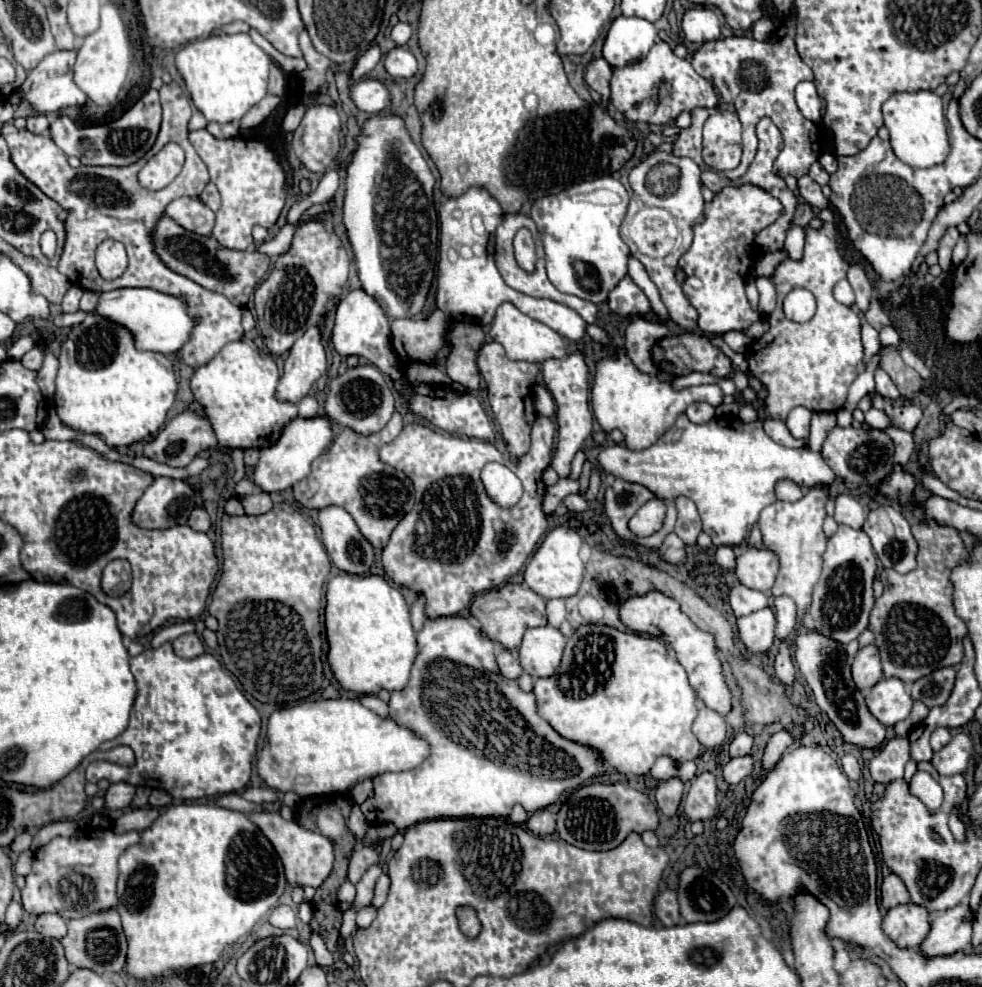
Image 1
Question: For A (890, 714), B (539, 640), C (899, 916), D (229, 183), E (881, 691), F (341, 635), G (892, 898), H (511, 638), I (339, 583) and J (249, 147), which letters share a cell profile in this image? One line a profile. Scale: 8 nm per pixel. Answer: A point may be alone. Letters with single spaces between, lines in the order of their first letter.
A E
B
C
D J
F I
G
H

